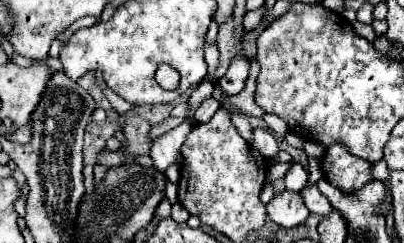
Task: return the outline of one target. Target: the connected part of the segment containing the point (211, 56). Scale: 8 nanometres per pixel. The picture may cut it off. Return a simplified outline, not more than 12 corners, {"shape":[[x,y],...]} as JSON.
{"shape":[[207,39],[205,61],[209,65],[209,73],[217,69],[219,51]]}

